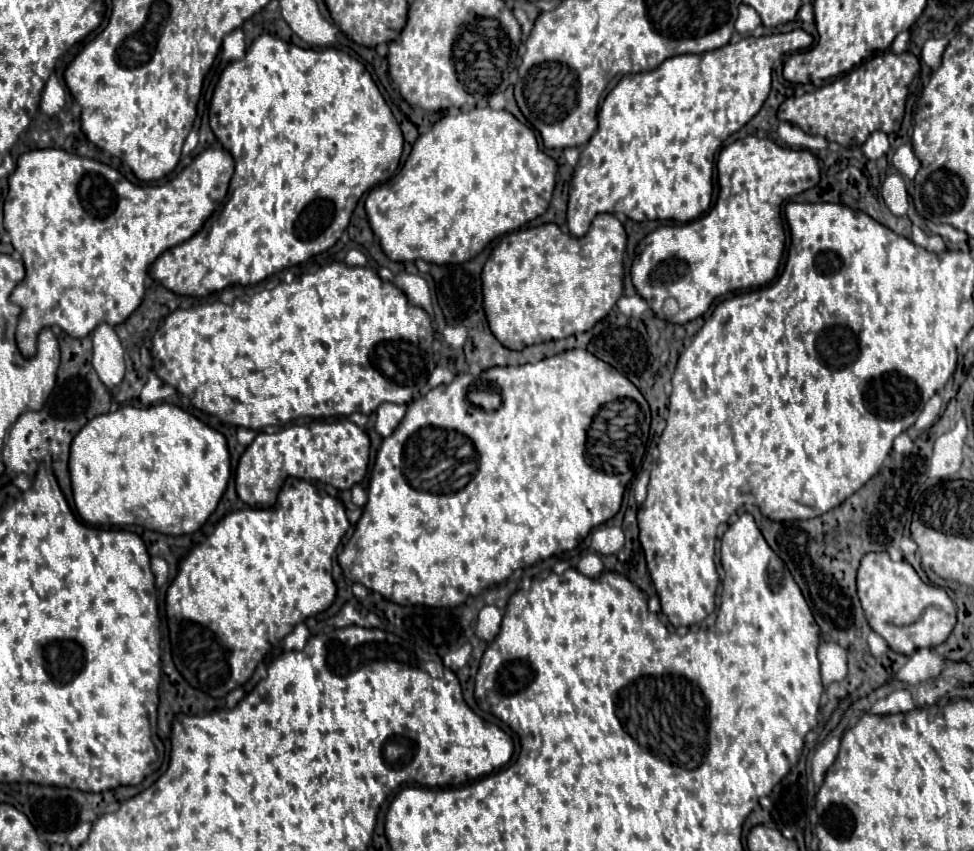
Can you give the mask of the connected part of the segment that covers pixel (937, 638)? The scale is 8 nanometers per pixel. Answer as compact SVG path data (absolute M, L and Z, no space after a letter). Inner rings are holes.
M868 553L858 569L858 597L870 627L902 655L944 643L956 625L956 605L944 589L924 583L906 561L892 561L888 553Z

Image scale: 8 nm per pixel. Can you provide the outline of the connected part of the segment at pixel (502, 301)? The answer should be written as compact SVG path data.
M610 213L596 215L590 231L580 239L562 233L554 223L504 235L482 269L484 311L494 337L506 349L522 351L528 345L566 339L570 335L590 331L624 295L624 255L626 231L624 225Z

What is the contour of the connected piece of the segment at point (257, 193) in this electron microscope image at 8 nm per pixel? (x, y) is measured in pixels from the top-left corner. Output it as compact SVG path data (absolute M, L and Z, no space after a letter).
M260 35L254 39L254 43L248 47L246 57L240 61L232 61L220 75L220 81L214 89L214 97L210 103L210 127L214 131L214 135L218 137L218 141L222 143L222 147L226 151L230 151L230 155L236 161L236 171L232 177L232 193L226 201L226 205L222 205L222 209L218 211L216 217L212 217L208 221L208 225L198 231L192 239L184 241L182 245L176 245L168 251L164 251L150 267L150 275L160 281L166 289L178 293L178 295L190 295L190 297L206 297L210 293L222 291L230 285L252 285L252 283L260 283L266 277L304 263L306 259L320 255L324 251L328 251L344 233L344 229L350 223L350 217L354 213L356 203L360 201L360 197L370 191L372 187L380 185L382 181L388 181L398 165L400 165L400 155L402 155L402 131L390 111L390 107L386 105L382 93L378 91L376 83L372 81L372 75L366 71L366 67L352 59L350 55L338 51L338 49L302 49L298 45L286 43L282 39L276 39L272 35Z

